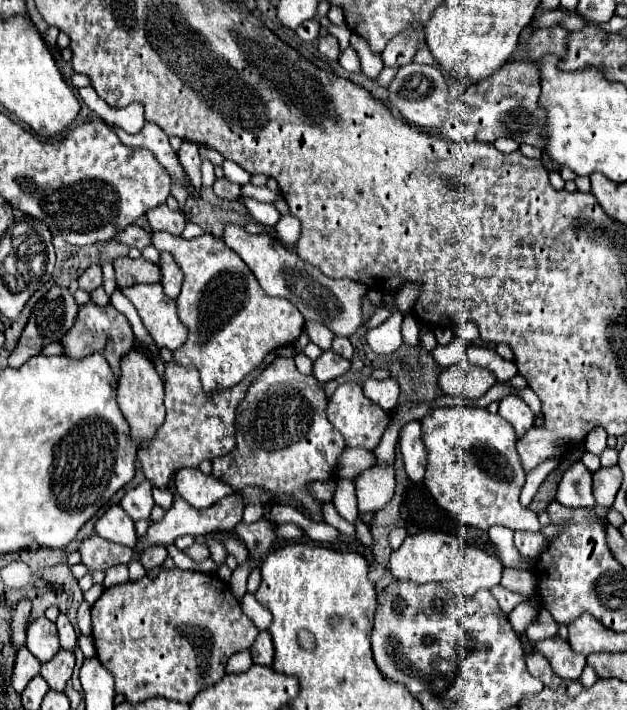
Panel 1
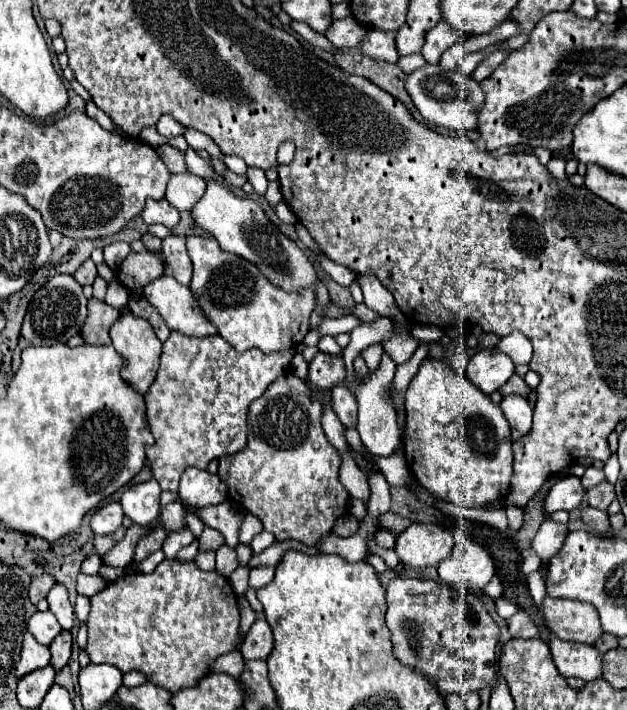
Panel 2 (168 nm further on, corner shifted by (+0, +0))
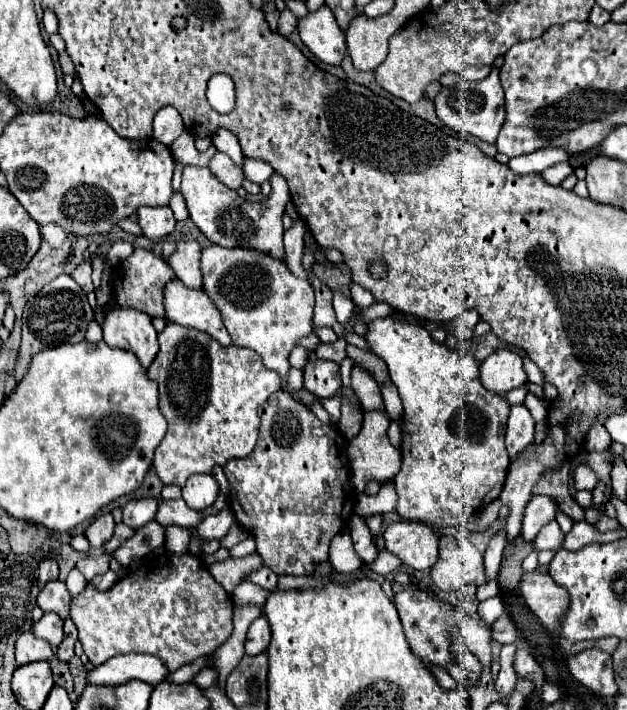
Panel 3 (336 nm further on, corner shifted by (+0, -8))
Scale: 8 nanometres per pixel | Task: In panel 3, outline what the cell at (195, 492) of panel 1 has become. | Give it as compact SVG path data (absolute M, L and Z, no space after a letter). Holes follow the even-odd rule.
M191 475L183 487L185 503L195 511L213 507L219 497L219 485L211 475Z

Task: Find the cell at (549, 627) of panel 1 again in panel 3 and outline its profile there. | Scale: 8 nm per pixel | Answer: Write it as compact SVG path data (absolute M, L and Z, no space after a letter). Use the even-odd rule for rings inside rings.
M509 615L499 617L499 619L495 621L495 625L491 625L491 635L493 635L493 639L495 639L497 643L501 643L501 645L515 643L517 637L519 637L515 625L513 625L511 619L509 619Z

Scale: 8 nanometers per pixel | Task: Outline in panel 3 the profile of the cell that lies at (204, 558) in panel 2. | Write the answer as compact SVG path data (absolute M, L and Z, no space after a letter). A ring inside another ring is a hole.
M249 555L249 557L241 557L241 559L229 557L225 561L217 561L217 563L209 565L209 573L215 577L217 583L223 585L223 589L227 593L233 593L233 589L241 583L241 579L261 565L263 565L263 561L259 555Z

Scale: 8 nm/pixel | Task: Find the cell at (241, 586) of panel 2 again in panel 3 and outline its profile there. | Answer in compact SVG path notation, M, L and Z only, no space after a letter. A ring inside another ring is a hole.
M259 567L257 571L251 571L245 581L251 581L267 591L275 591L275 585L277 585L277 575L273 571L269 571L269 567Z

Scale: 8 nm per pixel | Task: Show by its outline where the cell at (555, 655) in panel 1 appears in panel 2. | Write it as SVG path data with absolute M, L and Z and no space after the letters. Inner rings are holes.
M551 635L549 647L551 647L553 661L563 677L579 677L583 681L601 677L603 657L595 647L563 641L557 635Z

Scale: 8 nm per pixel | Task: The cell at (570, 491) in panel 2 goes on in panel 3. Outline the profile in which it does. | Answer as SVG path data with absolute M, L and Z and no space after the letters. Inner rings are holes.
M537 495L529 501L529 507L525 509L525 517L523 517L523 527L521 527L521 535L527 541L533 541L537 537L537 533L555 519L555 515L559 513L557 503L553 497L545 497L545 495Z

